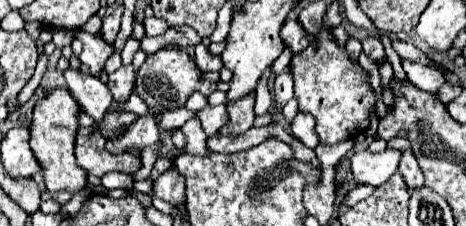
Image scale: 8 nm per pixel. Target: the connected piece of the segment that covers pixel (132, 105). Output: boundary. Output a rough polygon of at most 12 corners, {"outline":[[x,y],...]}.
{"outline":[[133,93],[124,105],[112,101],[110,111],[149,112],[146,103]]}

